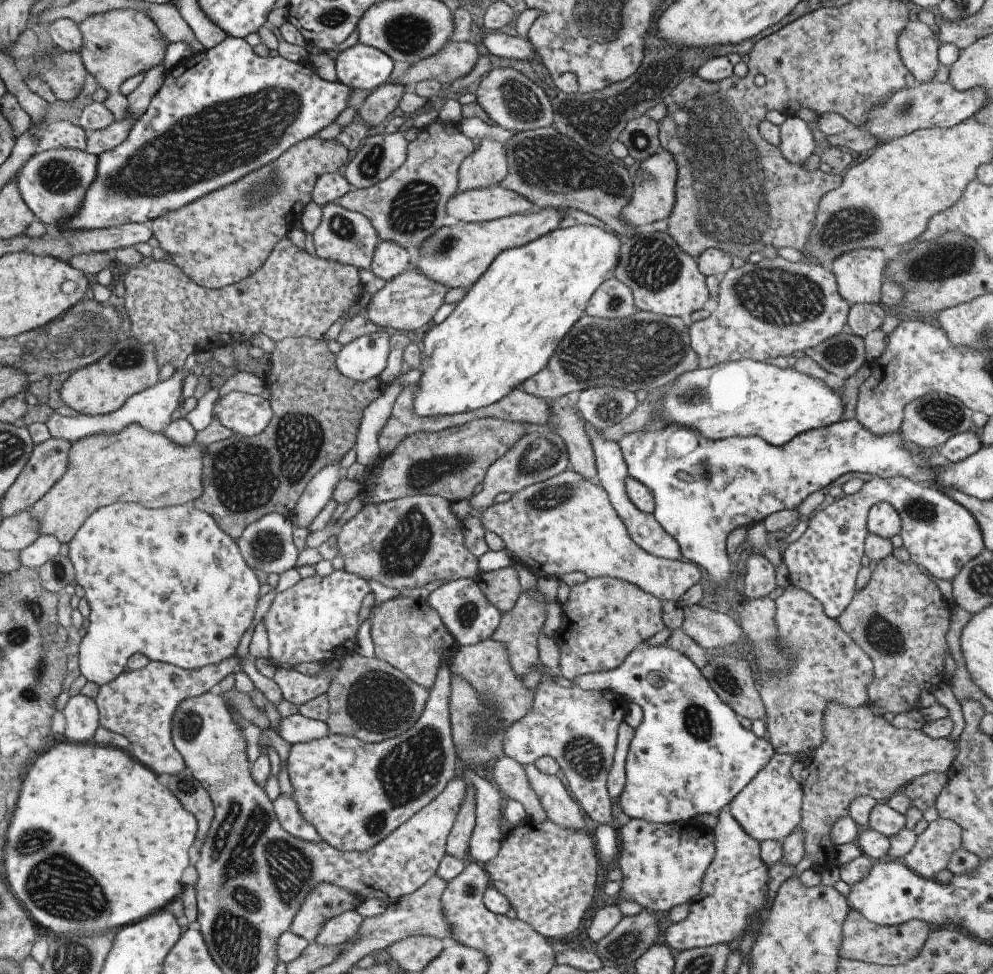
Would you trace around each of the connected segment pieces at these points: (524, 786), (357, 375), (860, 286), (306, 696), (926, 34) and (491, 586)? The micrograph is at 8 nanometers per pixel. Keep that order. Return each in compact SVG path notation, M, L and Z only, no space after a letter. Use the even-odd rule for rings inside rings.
M499 756L491 768L491 778L498 790L507 794L510 800L519 802L524 815L533 822L545 822L545 812L537 801L535 792L527 781L524 766L509 756Z
M391 331L373 332L341 346L335 355L336 370L350 380L376 378L386 366Z
M861 248L837 256L829 265L837 292L846 303L879 303L885 258L880 249Z
M340 661L325 663L325 673L308 676L299 674L295 670L277 668L272 678L277 684L281 698L291 704L306 704L309 700L320 695L325 695L329 690L333 673L339 668Z
M908 20L899 32L897 52L905 69L916 83L931 82L939 66L937 40L929 26L919 20Z
M513 565L478 573L473 580L489 604L501 614L513 608L520 594L517 571Z

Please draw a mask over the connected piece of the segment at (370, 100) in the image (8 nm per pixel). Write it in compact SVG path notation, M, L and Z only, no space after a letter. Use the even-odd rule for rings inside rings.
M389 80L376 87L363 99L363 103L356 113L356 121L367 127L379 125L389 113L395 110L403 93L401 84L393 84Z

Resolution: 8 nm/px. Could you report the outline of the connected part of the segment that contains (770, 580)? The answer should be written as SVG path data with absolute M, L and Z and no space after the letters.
M759 553L747 558L743 578L743 600L767 597L776 587L774 568Z

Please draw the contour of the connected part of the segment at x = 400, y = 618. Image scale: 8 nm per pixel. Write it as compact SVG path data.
M398 596L372 609L371 640L375 657L383 660L414 684L429 691L437 670L457 652L457 642L426 600Z

